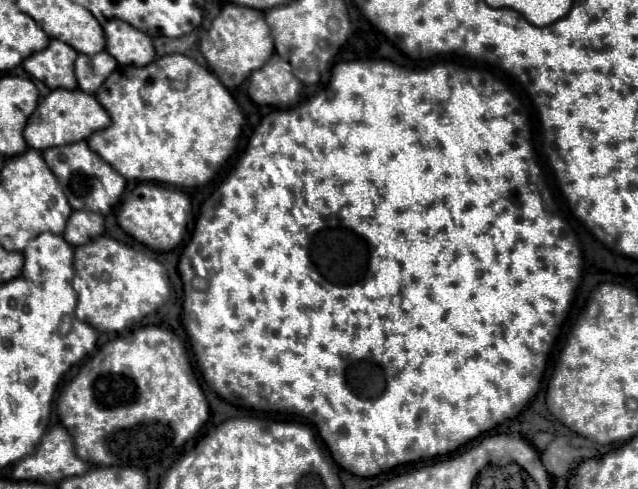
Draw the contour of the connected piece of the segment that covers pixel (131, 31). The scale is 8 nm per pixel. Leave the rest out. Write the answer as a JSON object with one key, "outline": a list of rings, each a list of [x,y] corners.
{"outline":[[[108,20],[104,24],[106,50],[118,60],[122,66],[144,66],[154,60],[154,44],[152,38],[136,28],[132,28],[124,20]]]}

